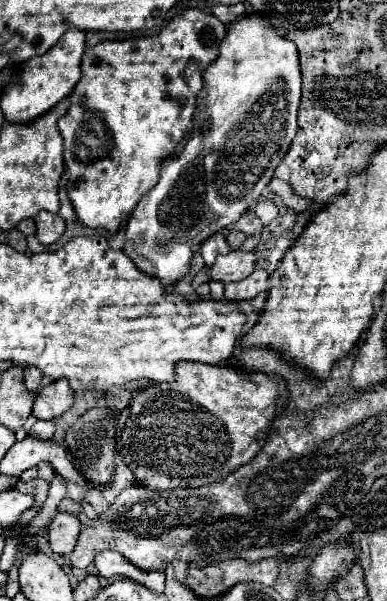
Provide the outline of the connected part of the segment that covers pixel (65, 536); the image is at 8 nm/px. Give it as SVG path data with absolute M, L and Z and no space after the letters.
M59 512L47 530L47 540L49 540L51 550L61 556L71 554L71 550L77 542L77 536L79 536L79 528L81 526L79 526L79 520L75 514Z

